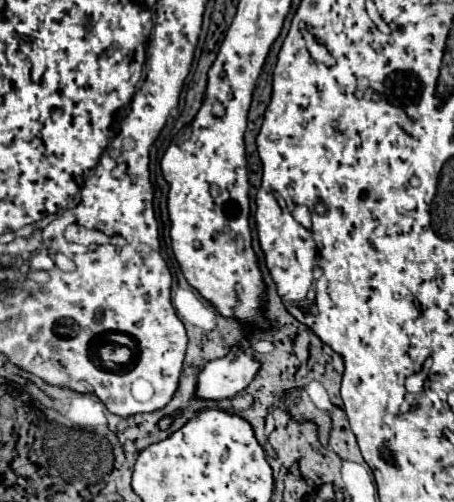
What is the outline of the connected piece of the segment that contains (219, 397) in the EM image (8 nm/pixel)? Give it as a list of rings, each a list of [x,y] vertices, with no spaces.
[[[233,347],[223,359],[209,361],[197,375],[195,397],[205,401],[223,401],[237,395],[255,377],[259,363],[253,355]]]

